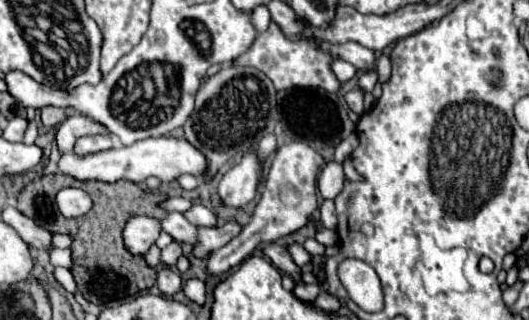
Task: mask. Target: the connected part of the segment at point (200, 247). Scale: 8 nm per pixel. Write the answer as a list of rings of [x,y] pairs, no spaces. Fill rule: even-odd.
[[[229,222],[223,228],[197,226],[197,246],[191,246],[191,254],[195,258],[207,258],[209,254],[213,254],[213,250],[219,250],[221,246],[225,246],[239,232],[241,232],[241,226],[235,222]]]

